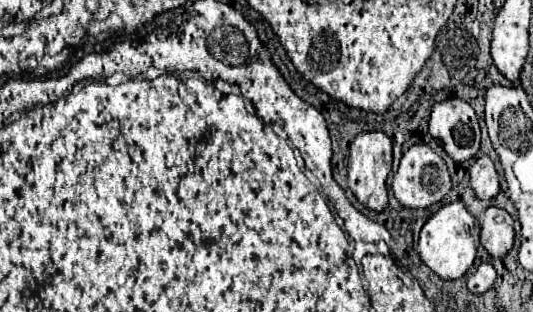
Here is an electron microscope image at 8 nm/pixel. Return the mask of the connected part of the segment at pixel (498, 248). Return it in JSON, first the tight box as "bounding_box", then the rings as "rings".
{"bounding_box":[481,206,513,258],"rings":[[[489,206],[481,216],[481,244],[493,256],[501,258],[513,248],[513,218],[507,210]]]}

